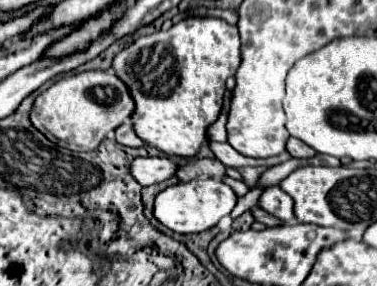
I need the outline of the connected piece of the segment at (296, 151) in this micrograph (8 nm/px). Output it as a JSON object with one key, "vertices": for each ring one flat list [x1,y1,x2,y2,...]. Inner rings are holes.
{"vertices":[[289,138,287,142,287,152,293,156,293,158,313,158,317,152,313,148,309,148,305,142,297,140,297,138]]}

